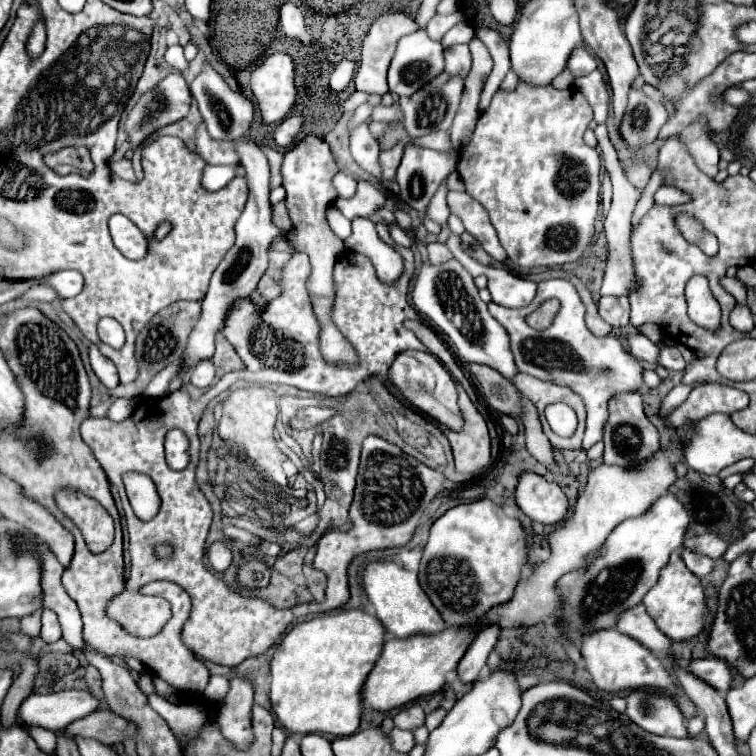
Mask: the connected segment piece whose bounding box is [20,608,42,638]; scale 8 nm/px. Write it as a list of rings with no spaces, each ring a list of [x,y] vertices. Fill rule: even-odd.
[[[42,608],[36,610],[36,612],[32,612],[30,616],[24,616],[24,618],[20,620],[20,628],[28,628],[30,632],[34,632],[34,634],[30,634],[32,638],[38,636],[38,630],[40,630],[40,616],[42,616]]]

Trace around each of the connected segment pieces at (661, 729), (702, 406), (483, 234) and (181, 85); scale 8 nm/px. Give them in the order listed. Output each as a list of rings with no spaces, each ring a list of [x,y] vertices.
[[[634,690],[626,696],[626,704],[626,716],[642,730],[672,738],[686,736],[684,716],[670,696],[656,690]]]
[[[700,384],[690,392],[690,396],[682,402],[682,406],[678,406],[662,422],[666,426],[680,428],[690,420],[698,422],[714,412],[734,414],[738,410],[744,410],[746,406],[748,406],[748,394],[742,390],[736,390],[732,386],[722,386],[722,384]]]
[[[448,192],[448,208],[452,214],[456,214],[464,228],[482,244],[482,248],[494,258],[504,262],[506,252],[498,242],[496,230],[490,224],[488,212],[482,208],[480,202],[470,198],[466,192]]]
[[[176,72],[168,74],[154,88],[144,92],[140,96],[140,100],[136,102],[136,106],[132,108],[132,112],[128,114],[128,120],[124,124],[124,130],[128,134],[128,142],[132,146],[140,146],[144,140],[148,140],[160,128],[182,120],[188,114],[188,110],[190,110],[190,102],[192,102],[192,94],[190,94],[188,84],[184,82],[184,78],[180,74],[176,74]]]

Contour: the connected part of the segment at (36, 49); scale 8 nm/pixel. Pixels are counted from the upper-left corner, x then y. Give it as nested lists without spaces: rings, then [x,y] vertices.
[[[36,22],[28,36],[28,42],[26,42],[26,54],[30,58],[40,56],[44,52],[44,44],[46,44],[46,26],[44,26],[44,22]]]

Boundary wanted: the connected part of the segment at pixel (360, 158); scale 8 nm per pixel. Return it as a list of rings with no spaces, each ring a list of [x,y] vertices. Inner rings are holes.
[[[368,124],[358,126],[352,136],[350,136],[350,152],[352,158],[366,170],[370,172],[374,178],[378,178],[378,142],[374,140],[374,136],[368,130]]]

